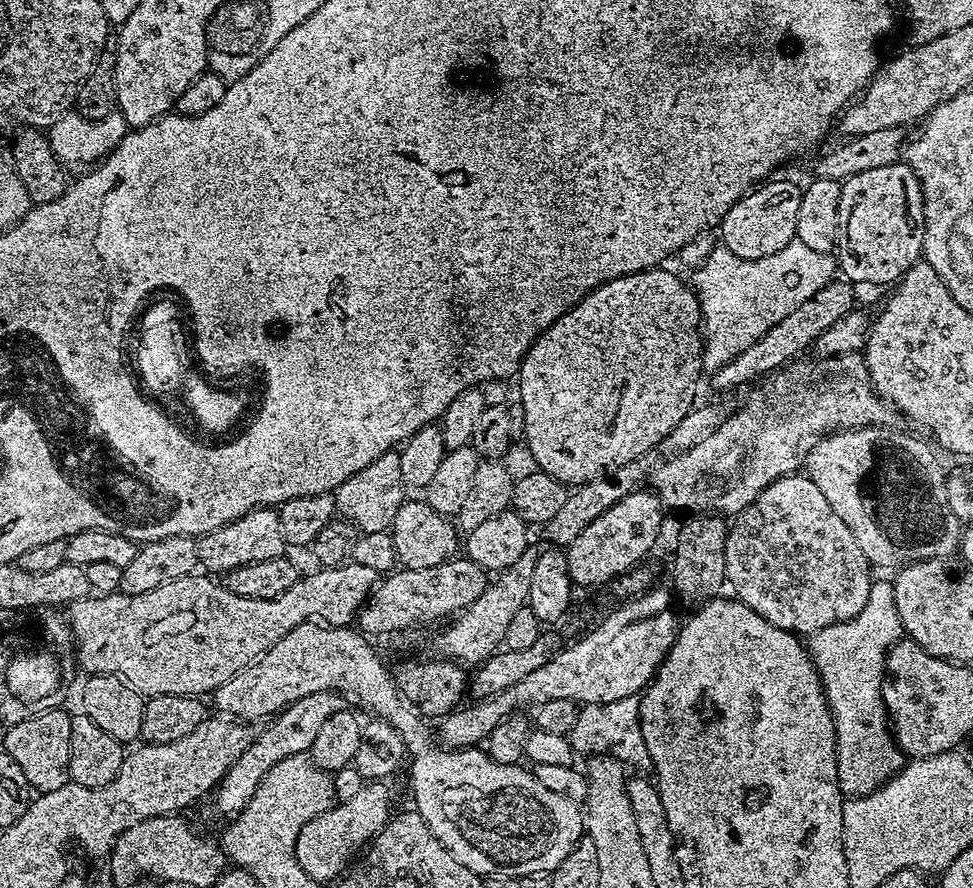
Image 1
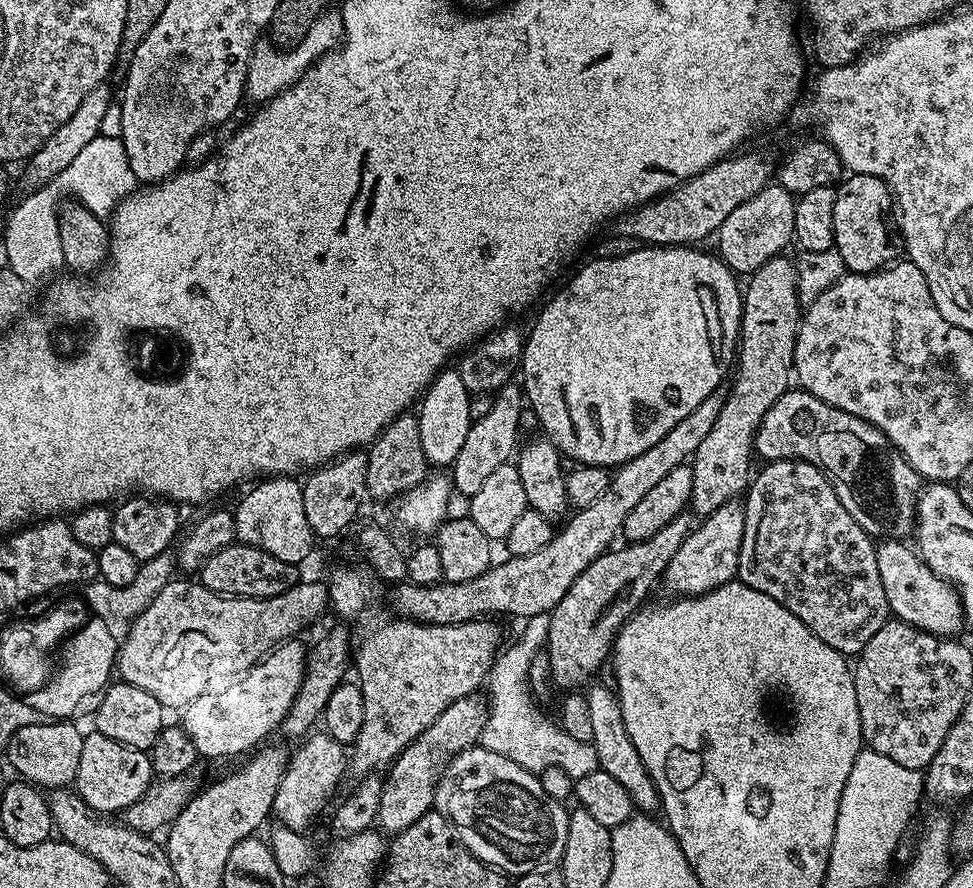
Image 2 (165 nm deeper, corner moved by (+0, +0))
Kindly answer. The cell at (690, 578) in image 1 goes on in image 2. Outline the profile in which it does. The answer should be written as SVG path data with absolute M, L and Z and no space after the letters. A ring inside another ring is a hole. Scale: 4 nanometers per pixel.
M781 254L775 256L770 262L766 262L758 269L758 271L751 273L747 277L748 288L743 289L742 292L742 307L740 309L740 339L738 341L738 359L734 364L734 376L736 372L736 381L732 384L732 389L727 389L724 405L722 410L718 414L718 418L714 422L714 427L710 429L710 434L706 434L706 439L700 445L695 456L690 461L690 467L692 470L692 477L694 478L694 486L692 487L692 498L690 501L690 508L697 517L703 518L709 516L714 510L718 510L722 506L733 503L747 489L750 483L750 471L748 467L751 466L752 460L754 461L754 441L756 439L756 431L758 426L762 422L762 418L766 414L766 410L770 410L770 406L774 406L774 402L778 402L781 392L789 391L790 385L794 380L794 369L792 367L792 359L794 358L794 346L796 345L796 335L800 329L800 318L802 315L802 301L800 298L800 288L796 285L796 265L790 259L787 260L787 255Z

